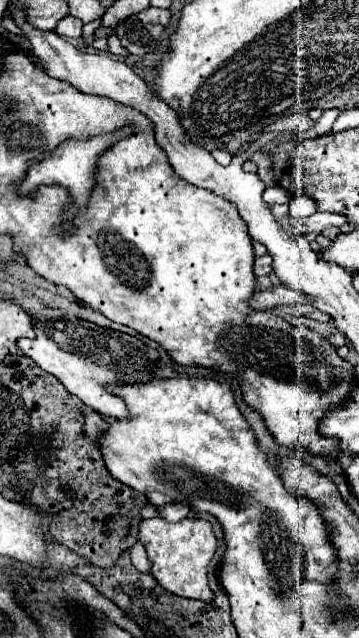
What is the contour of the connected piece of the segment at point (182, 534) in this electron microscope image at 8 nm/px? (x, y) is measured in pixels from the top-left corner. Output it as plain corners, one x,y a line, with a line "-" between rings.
162,517
146,519
140,523
138,541
146,547
148,559
152,563
152,577
170,593
212,601
214,593
208,587
208,565
218,549
216,535
212,531
212,523
206,519
182,519
178,523
168,523

